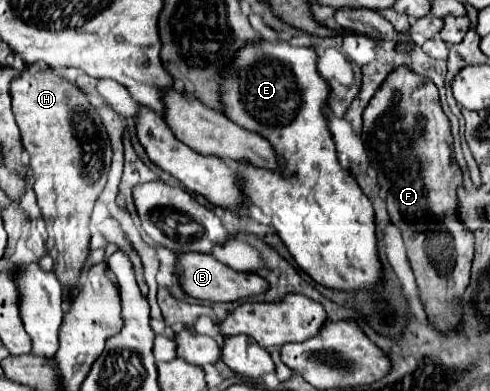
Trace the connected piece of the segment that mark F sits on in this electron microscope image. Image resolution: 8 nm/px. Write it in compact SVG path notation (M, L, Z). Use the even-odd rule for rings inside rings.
M397 68L389 74L389 78L381 84L381 90L375 92L373 100L363 112L363 130L361 138L369 156L369 164L377 172L379 186L387 192L387 212L395 226L401 228L407 258L411 262L417 286L421 290L421 300L429 314L429 320L437 328L455 328L459 324L459 296L469 284L471 274L471 260L473 260L473 232L469 232L457 214L457 190L461 184L461 170L459 166L451 166L451 126L447 116L439 104L437 86L407 70Z

